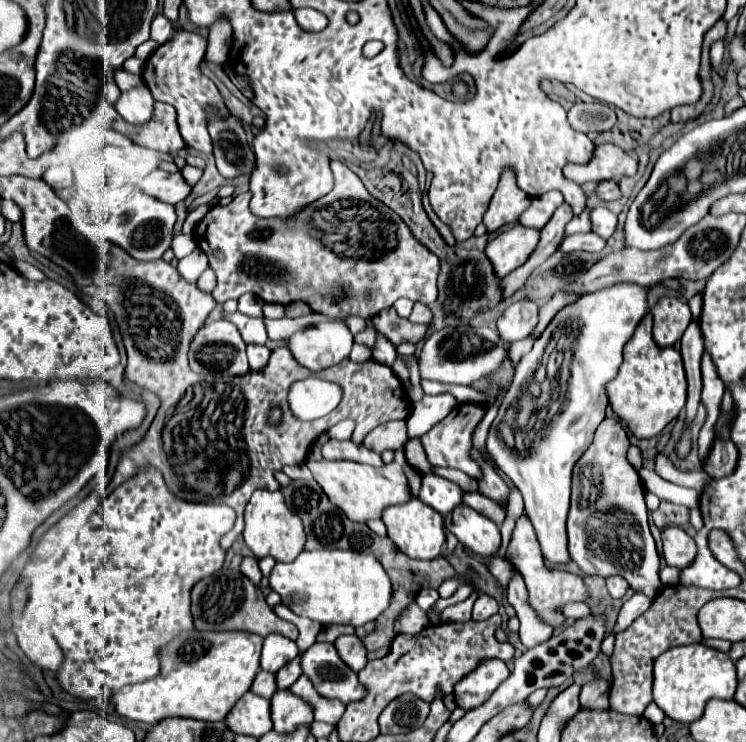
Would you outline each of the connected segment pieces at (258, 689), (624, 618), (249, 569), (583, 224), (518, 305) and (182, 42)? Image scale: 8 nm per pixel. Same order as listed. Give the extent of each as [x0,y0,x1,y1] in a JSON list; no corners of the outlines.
[[252,671,276,699],[614,593,652,633],[240,557,262,587],[566,207,592,235],[498,299,538,341],[142,29,229,155]]

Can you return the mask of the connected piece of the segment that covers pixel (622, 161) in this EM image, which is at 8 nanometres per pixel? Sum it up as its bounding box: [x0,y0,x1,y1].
[564,145,638,185]

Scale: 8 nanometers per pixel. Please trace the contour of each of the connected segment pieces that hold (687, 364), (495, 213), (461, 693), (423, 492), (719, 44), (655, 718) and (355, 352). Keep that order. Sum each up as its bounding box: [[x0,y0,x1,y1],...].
[[682,321,704,421],[484,167,532,231],[454,659,508,711],[418,473,462,515],[710,41,726,75],[644,703,664,725],[350,343,370,361]]

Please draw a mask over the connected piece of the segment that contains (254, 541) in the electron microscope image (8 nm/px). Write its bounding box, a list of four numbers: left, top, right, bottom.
[244,489,306,561]

